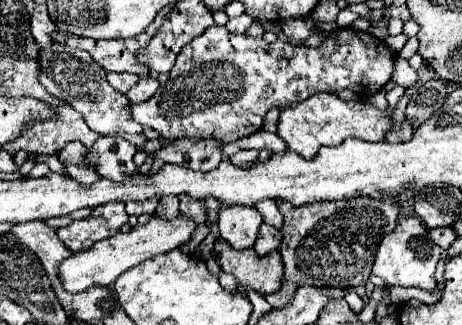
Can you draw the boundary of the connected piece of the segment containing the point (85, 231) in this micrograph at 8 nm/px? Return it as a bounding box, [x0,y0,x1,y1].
[55,203,129,251]

